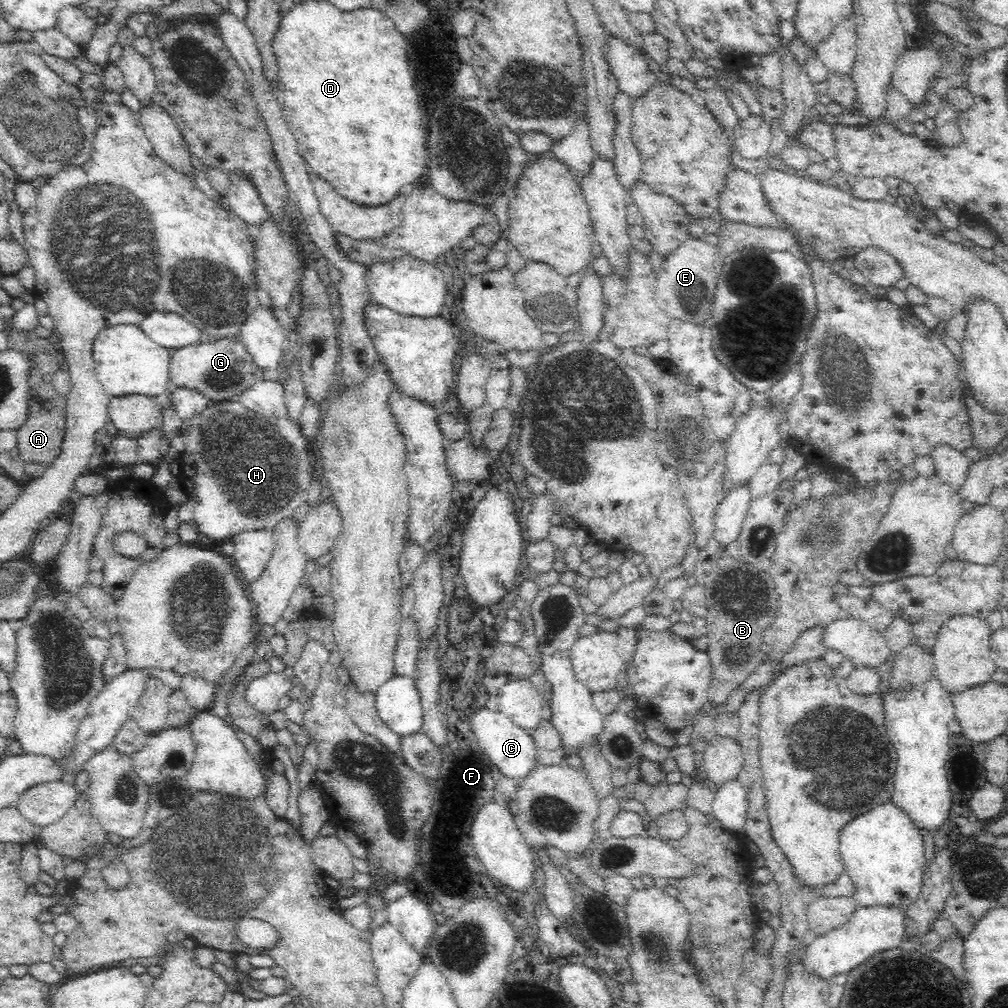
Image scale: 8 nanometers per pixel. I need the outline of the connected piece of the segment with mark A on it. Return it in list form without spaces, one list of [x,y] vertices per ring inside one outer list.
[[[14,316],[4,317],[4,328],[6,328],[7,350],[21,352],[27,362],[31,362],[31,367],[27,370],[28,391],[28,416],[24,424],[15,430],[17,447],[21,459],[28,464],[42,464],[44,467],[50,466],[55,458],[61,453],[63,434],[65,431],[65,408],[67,397],[56,392],[53,387],[54,374],[61,370],[60,349],[53,338],[40,338],[34,331],[16,330],[12,325]]]

